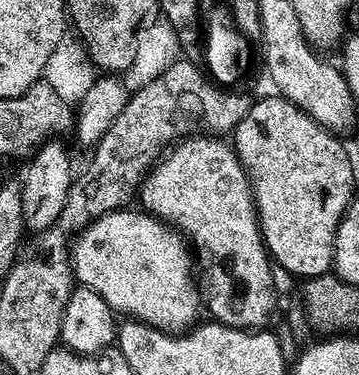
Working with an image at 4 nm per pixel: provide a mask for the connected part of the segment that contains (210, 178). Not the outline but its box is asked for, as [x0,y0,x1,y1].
[139,135,277,331]

